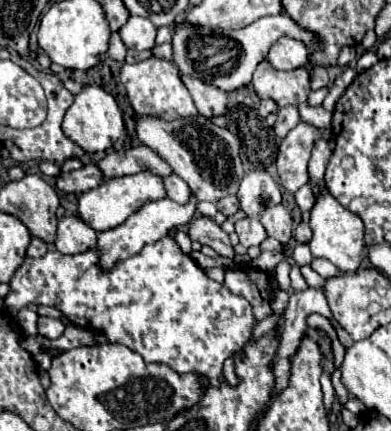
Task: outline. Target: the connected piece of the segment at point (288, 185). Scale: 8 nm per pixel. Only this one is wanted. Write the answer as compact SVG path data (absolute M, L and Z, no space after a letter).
M301 121L283 139L277 153L277 173L287 191L295 193L309 181L307 165L311 159L311 147L319 137L327 137L327 133L319 133L319 129Z

